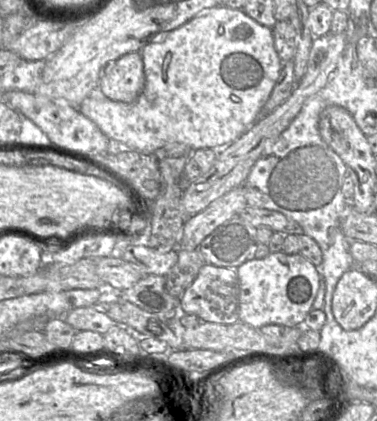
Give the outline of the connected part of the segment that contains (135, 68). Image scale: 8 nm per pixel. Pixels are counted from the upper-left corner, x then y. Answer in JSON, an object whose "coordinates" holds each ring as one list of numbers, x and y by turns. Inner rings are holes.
{"coordinates":[[131,52,104,68,99,80,99,90,112,101,131,103,140,95,144,84,142,56,140,52]]}

